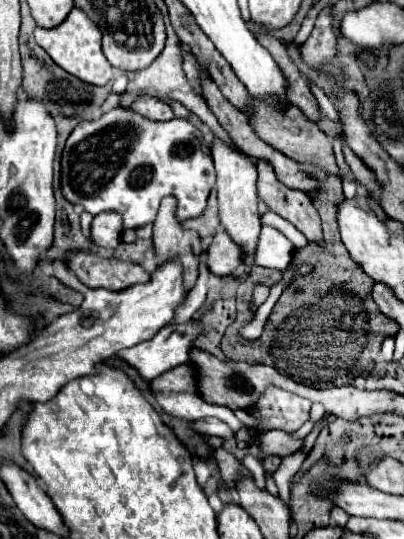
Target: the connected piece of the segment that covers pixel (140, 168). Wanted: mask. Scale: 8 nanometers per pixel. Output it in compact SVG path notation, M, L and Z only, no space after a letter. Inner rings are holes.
M114 108L100 120L80 122L62 152L62 196L70 204L80 204L84 212L96 216L100 212L118 212L124 228L140 228L156 220L160 200L174 196L178 200L178 222L198 218L206 210L206 200L216 184L216 172L210 158L210 150L202 140L200 130L188 122L174 118L170 122L150 122L130 108Z

